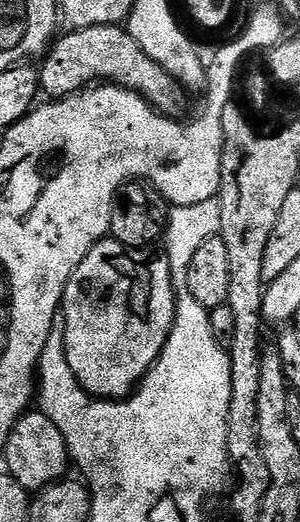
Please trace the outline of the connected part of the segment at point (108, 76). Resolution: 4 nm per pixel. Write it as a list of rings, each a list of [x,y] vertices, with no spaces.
[[[123,25],[91,26],[61,33],[48,47],[42,61],[44,63],[38,66],[38,81],[40,94],[48,100],[69,98],[101,82],[133,90],[161,114],[179,115],[184,106],[186,94],[180,83],[175,82],[161,66],[154,64],[142,48],[138,48],[134,36],[130,36]]]

